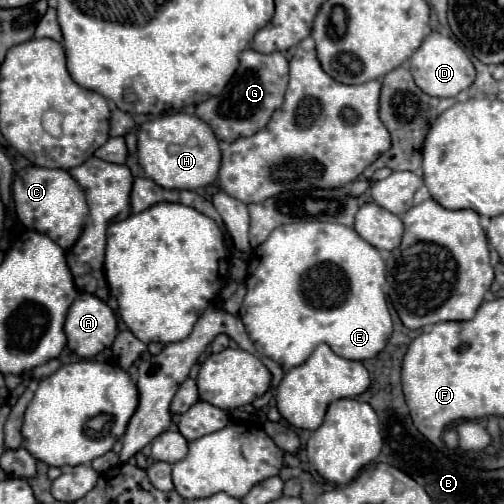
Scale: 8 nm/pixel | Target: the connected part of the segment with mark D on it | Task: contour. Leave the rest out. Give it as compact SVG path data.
M435 31L425 37L423 45L413 53L409 63L419 89L431 93L433 97L455 97L459 91L467 89L475 79L475 67L467 53L453 39Z

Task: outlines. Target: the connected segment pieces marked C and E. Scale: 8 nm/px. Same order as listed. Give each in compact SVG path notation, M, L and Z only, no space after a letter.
M33 165L17 173L13 181L13 203L19 221L27 229L35 229L51 237L63 249L69 249L77 241L89 213L83 189L75 183L75 179L67 171L33 167Z
M321 221L279 225L249 259L245 279L247 295L239 315L257 353L279 363L283 369L303 365L319 343L327 343L341 357L363 361L383 351L393 333L393 321L387 309L383 285L385 263L379 251L363 241L355 229Z

